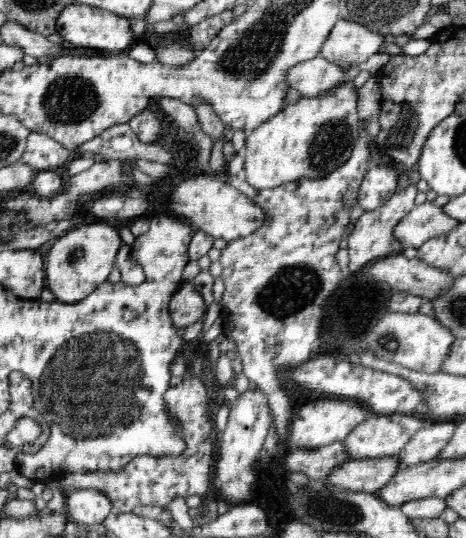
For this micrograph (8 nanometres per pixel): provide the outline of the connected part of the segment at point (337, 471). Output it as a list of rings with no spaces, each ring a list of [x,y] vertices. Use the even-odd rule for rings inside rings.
[[[381,457],[374,459],[350,459],[333,468],[323,481],[343,490],[377,493],[399,469],[399,459]]]

